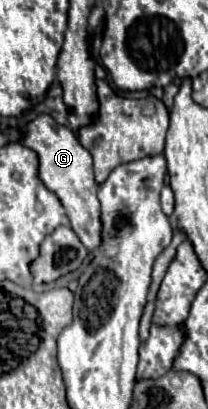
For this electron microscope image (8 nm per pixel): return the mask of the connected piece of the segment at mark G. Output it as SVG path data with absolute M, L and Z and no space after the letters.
M39 114L21 130L23 146L31 148L39 158L39 180L59 196L73 232L83 242L87 250L99 246L99 200L97 200L97 182L93 178L93 160L91 154L79 144L73 130L57 124L49 114Z

